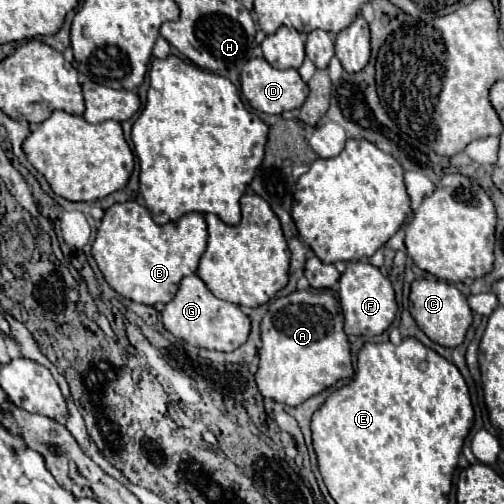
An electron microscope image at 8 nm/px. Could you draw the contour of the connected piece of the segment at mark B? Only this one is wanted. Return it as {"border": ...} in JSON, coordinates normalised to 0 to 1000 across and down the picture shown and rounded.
{"border":[[[264,397],[224,405],[216,417],[208,417],[181,500],[196,536],[228,579],[252,595],[308,607],[339,599],[359,556],[391,540],[413,472],[403,425],[379,421],[347,440],[312,448],[296,417]]]}

